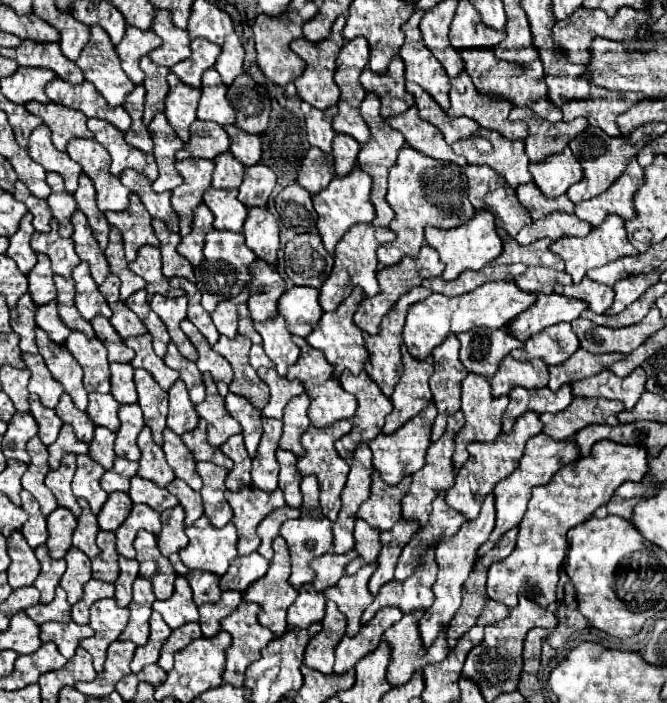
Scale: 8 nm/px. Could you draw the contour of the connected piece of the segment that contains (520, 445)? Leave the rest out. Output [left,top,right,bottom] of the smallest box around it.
[446,411,542,519]

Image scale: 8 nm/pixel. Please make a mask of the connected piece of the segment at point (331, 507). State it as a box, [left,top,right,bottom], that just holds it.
[298,419,352,521]

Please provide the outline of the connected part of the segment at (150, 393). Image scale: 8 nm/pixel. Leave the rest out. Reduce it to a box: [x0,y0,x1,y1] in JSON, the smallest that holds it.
[134,369,168,445]

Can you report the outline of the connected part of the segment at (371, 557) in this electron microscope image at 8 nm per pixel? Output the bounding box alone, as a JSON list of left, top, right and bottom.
[354,517,380,563]

